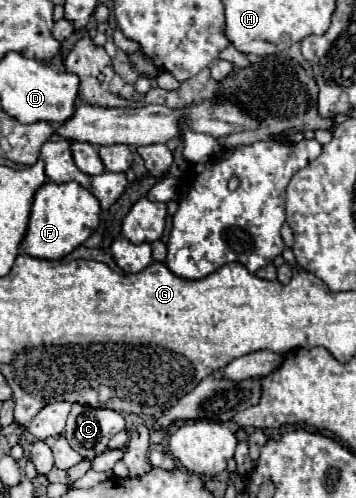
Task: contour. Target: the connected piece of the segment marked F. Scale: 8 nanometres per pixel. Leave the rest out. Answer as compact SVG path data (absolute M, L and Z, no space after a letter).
M47 181L45 185L41 185L33 197L33 205L31 205L31 213L29 213L29 225L27 225L27 233L21 241L21 249L37 259L61 259L65 255L69 255L73 249L77 249L99 225L99 201L91 195L89 189L83 189L79 183L53 183Z

